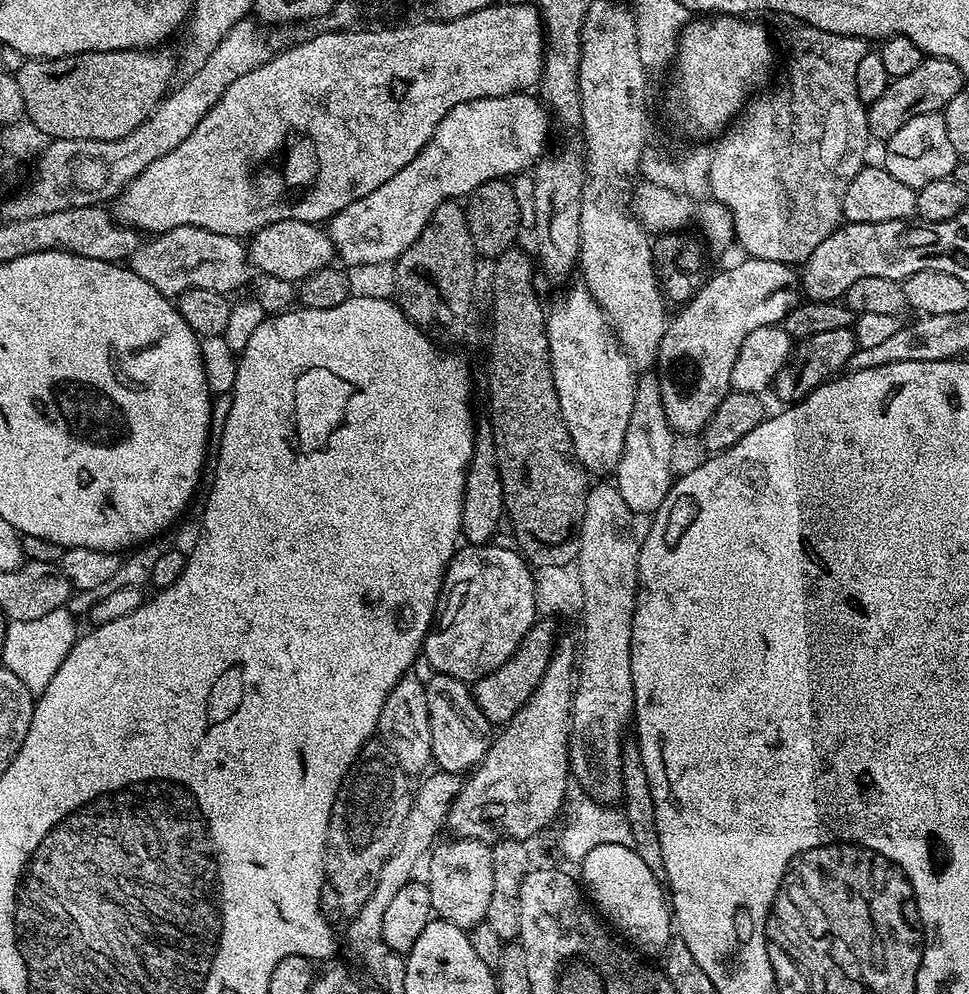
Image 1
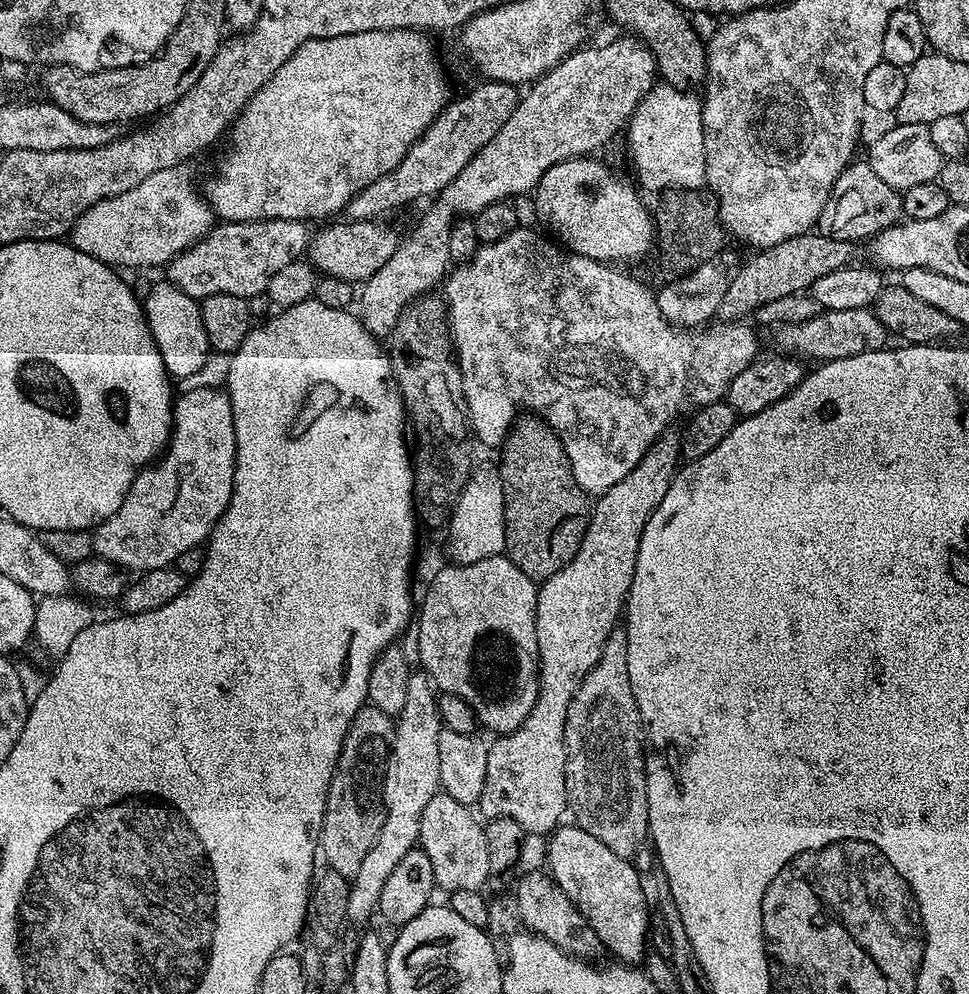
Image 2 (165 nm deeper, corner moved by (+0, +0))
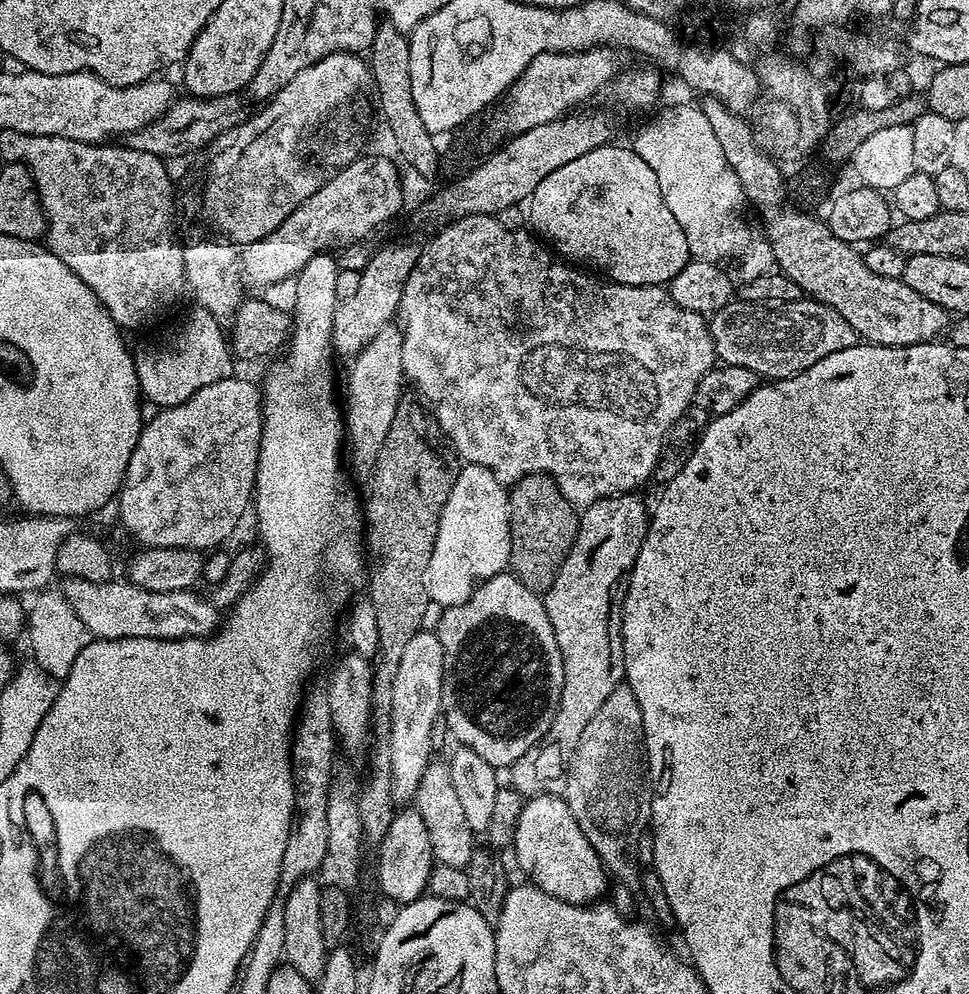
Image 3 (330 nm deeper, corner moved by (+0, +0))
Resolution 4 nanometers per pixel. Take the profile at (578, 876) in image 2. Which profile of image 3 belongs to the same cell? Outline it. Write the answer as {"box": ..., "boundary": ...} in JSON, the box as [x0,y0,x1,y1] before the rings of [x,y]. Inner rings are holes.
{"box":[512,795,609,904],"boundary":[[[563,795],[533,796],[525,803],[512,847],[532,887],[541,888],[562,902],[595,904],[609,891],[608,869],[598,858],[594,846],[590,846],[586,834],[582,834]]]}

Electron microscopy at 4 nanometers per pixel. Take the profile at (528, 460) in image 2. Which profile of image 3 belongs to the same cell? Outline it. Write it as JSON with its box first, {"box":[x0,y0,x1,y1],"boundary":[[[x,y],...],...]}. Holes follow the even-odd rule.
{"box":[508,474,580,592],"boundary":[[[537,474],[522,478],[508,488],[508,513],[510,514],[510,558],[508,563],[513,576],[517,576],[531,592],[548,591],[566,554],[574,546],[580,525],[577,505],[564,497],[558,482],[552,476]]]}

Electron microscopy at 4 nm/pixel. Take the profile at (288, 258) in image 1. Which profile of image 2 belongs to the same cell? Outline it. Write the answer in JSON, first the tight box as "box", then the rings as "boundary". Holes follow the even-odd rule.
{"box":[307,219,401,282],"boundary":[[[345,219],[343,223],[329,223],[324,226],[329,228],[322,229],[317,236],[315,233],[308,245],[307,259],[317,273],[353,282],[369,280],[386,266],[386,262],[390,262],[390,256],[401,244],[401,233],[396,233],[388,224],[380,224],[384,222]]]}

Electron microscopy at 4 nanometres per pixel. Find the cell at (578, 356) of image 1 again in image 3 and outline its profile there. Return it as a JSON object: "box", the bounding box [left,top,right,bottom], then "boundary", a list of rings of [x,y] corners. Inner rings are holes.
{"box":[398,216,717,506],"boundary":[[[467,216],[452,221],[437,232],[440,233],[432,241],[427,241],[402,294],[398,311],[404,334],[402,366],[405,381],[416,387],[415,395],[426,405],[457,457],[464,464],[486,466],[486,470],[490,470],[490,474],[506,486],[514,485],[527,476],[552,476],[564,497],[577,506],[587,506],[607,496],[635,493],[639,484],[651,481],[670,426],[678,422],[687,408],[693,407],[694,390],[698,390],[702,374],[717,363],[705,317],[676,305],[667,287],[654,284],[630,286],[595,280],[584,273],[587,271],[557,258],[535,235],[524,230],[508,231],[494,216]]]}

